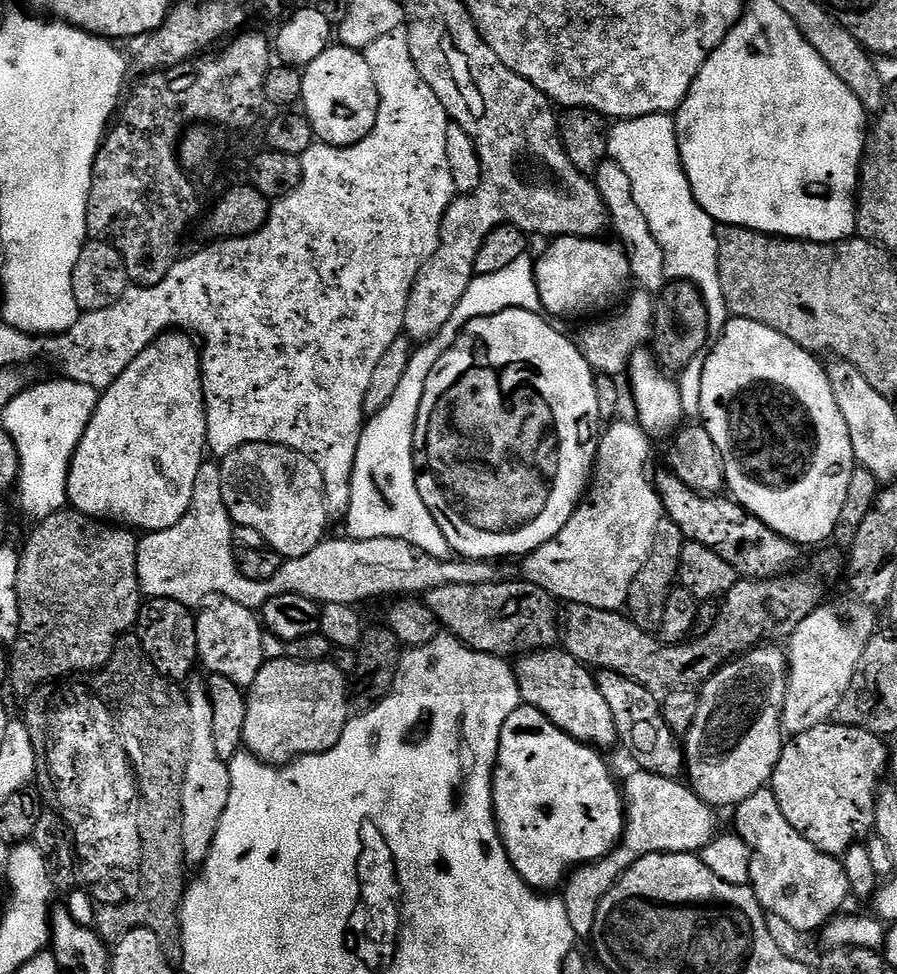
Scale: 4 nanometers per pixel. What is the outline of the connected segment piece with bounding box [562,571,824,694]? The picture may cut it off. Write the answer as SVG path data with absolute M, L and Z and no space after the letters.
M799 572L777 576L774 580L737 579L736 585L722 597L722 603L719 605L720 613L718 611L715 613L710 634L696 636L679 644L664 643L653 633L639 628L623 611L611 612L598 610L594 606L568 604L562 616L562 648L589 669L617 672L657 694L673 688L699 689L729 660L750 651L751 648L791 637L793 630L802 622L806 622L812 611L821 607L823 600L820 599L824 596L823 582L812 572Z

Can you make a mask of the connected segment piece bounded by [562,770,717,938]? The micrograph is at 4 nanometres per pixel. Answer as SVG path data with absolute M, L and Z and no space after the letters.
M643 770L635 771L630 773L628 781L623 781L622 784L626 819L624 834L620 838L619 844L611 852L605 854L602 859L579 865L562 885L562 899L566 906L566 918L570 918L570 926L576 931L577 937L591 937L594 930L594 920L598 918L598 906L602 902L602 898L606 898L606 894L610 894L610 890L620 881L622 874L626 874L626 870L630 870L630 866L634 866L634 862L638 862L655 852L699 853L701 848L705 848L712 841L712 837L717 831L716 820L712 817L715 816L713 808L706 802L702 802L702 798L698 798L698 794L693 792L687 783L662 778L658 774L650 774Z

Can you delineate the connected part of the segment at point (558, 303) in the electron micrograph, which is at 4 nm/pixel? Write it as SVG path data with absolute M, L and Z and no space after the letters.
M562 236L549 244L552 245L541 254L540 260L535 261L538 294L549 317L592 318L607 313L613 307L611 304L629 291L628 284L633 283L632 271L628 256L619 243L607 244L604 238Z

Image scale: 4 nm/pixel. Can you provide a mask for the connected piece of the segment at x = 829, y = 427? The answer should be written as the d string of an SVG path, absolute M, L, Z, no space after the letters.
M732 318L724 332L715 337L702 373L699 419L714 438L724 463L727 495L797 546L820 544L835 537L846 490L850 490L850 478L858 467L846 418L842 418L842 410L834 402L825 365L816 360L813 353L790 342L778 330L770 330L762 322Z

